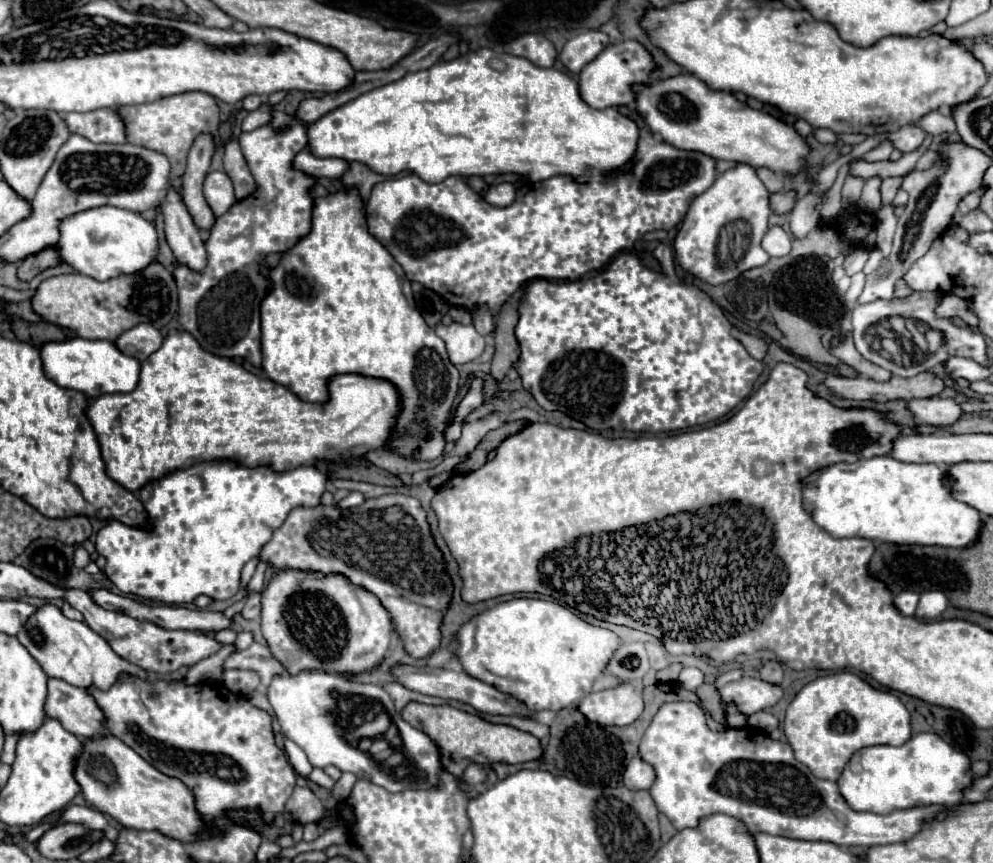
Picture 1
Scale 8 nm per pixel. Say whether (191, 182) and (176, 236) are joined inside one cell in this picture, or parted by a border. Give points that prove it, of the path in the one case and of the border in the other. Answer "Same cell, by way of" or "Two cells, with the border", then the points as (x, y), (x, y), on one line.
Two cells, with the border (181, 192), (183, 201), (198, 228)

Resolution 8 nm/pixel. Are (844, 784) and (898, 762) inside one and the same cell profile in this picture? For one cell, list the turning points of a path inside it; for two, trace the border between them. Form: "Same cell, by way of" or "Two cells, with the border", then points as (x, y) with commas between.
Same cell, by way of (862, 796), (903, 770)

